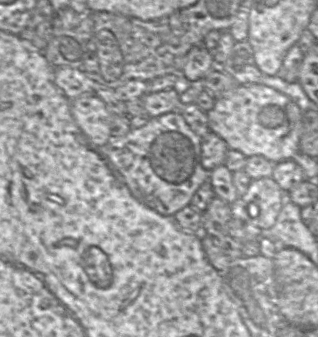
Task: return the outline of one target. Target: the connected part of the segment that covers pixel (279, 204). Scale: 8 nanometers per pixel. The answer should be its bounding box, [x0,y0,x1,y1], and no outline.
[240,177,287,229]

